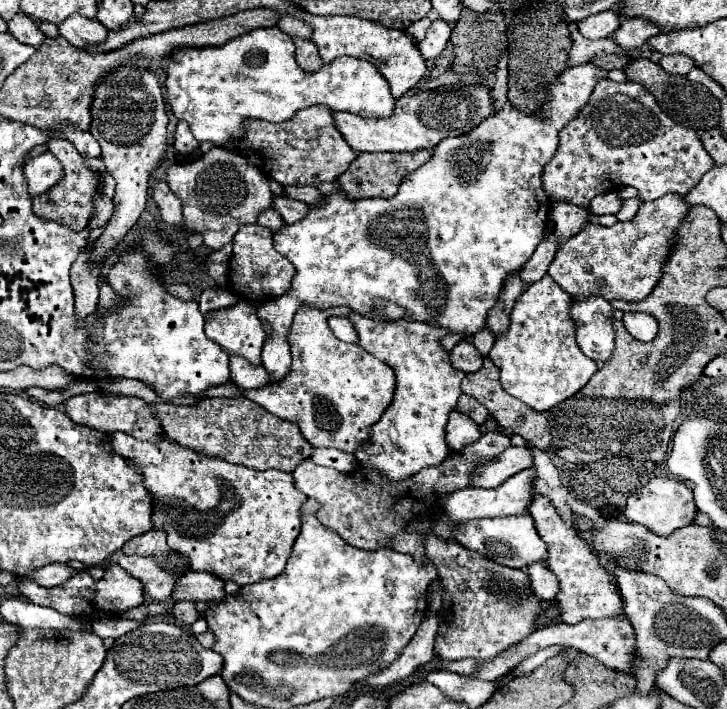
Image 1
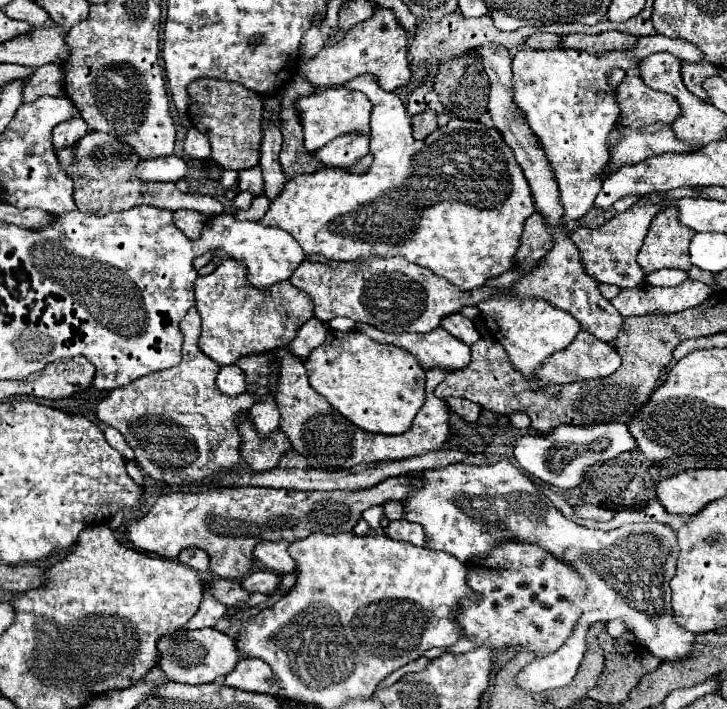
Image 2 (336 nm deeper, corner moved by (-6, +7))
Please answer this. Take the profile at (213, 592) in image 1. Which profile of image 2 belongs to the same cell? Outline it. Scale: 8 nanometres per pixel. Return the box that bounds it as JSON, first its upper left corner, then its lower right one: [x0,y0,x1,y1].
[240,571,280,593]

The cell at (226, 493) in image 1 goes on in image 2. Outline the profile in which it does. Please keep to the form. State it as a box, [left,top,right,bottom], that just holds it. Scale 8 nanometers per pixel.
[254,541,294,575]

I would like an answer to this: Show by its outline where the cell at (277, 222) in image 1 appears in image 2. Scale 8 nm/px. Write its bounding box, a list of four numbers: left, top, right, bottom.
[238,167,264,197]

